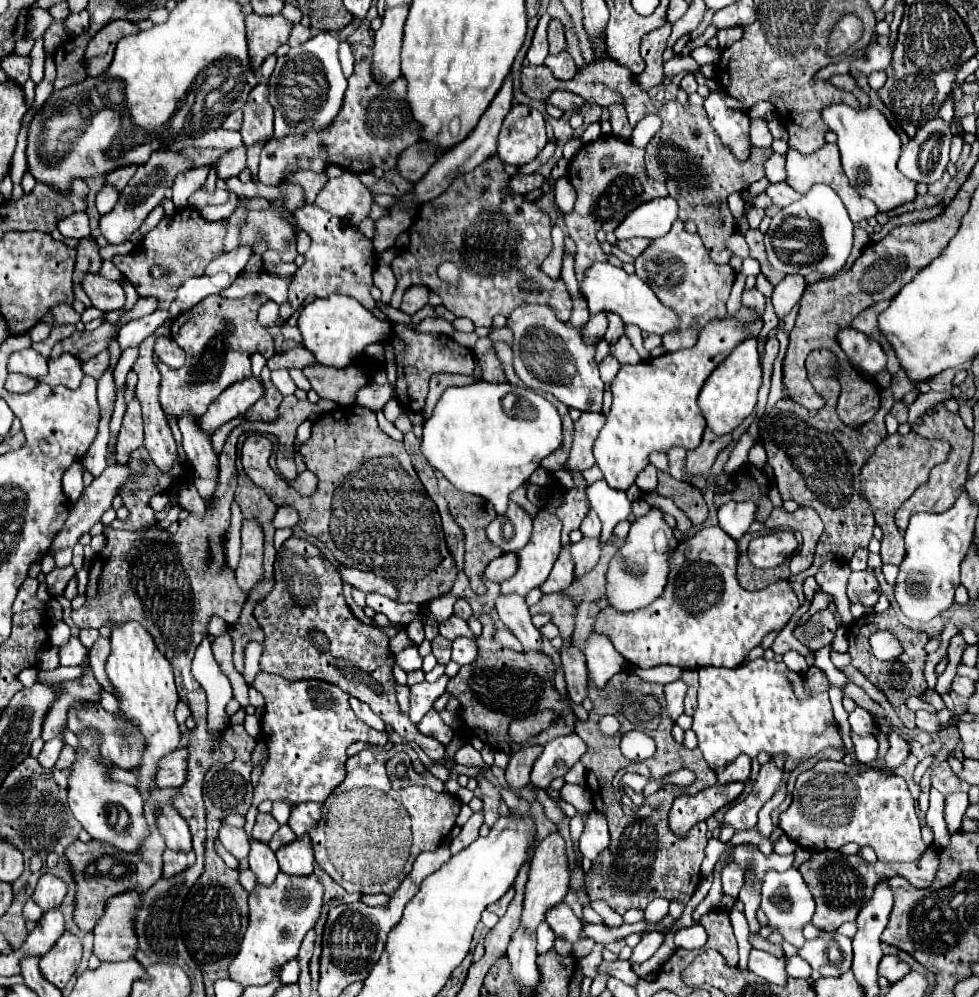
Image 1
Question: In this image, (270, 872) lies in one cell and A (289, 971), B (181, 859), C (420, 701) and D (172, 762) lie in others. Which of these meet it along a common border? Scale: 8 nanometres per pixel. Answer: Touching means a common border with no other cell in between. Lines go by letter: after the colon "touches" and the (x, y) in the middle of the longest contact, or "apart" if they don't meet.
A: apart
B: apart
C: apart
D: apart

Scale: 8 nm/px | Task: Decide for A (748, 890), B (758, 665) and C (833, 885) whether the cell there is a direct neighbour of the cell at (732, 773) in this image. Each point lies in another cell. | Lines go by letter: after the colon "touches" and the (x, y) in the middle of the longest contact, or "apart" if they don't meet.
A: apart
B: touches (735, 758)
C: apart

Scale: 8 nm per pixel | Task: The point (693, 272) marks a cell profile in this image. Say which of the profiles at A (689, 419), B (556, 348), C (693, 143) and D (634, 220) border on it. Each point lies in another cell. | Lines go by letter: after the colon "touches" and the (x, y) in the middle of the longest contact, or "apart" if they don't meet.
A: touches (698, 336)
B: apart
C: touches (708, 253)
D: touches (667, 232)

